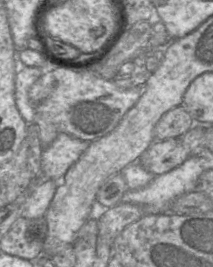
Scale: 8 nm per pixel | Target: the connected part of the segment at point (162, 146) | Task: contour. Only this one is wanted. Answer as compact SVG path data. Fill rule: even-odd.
M178 138L155 141L137 161L154 176L163 175L190 157Z

